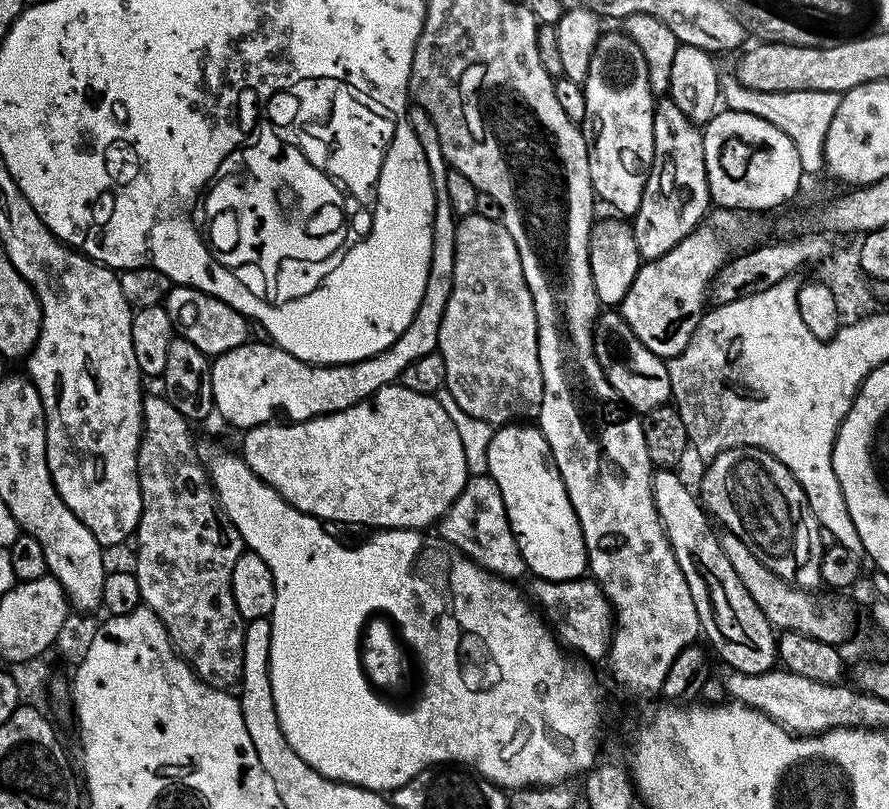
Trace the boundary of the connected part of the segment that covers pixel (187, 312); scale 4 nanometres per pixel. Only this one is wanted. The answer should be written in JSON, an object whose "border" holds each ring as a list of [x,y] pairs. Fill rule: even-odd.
{"border":[[[173,286],[168,291],[168,296],[162,306],[170,314],[170,322],[175,335],[179,339],[191,342],[193,346],[198,346],[198,350],[202,350],[204,356],[215,358],[249,343],[248,317],[202,290]]]}

